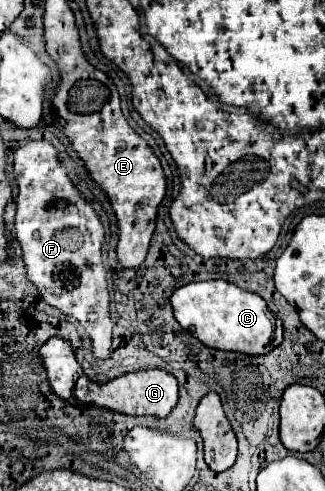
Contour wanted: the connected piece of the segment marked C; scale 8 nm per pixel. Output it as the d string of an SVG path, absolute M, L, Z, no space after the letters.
M225 280L191 282L177 288L171 296L171 308L181 328L193 334L207 348L261 356L277 348L283 340L281 320L267 308L265 300L259 294Z

